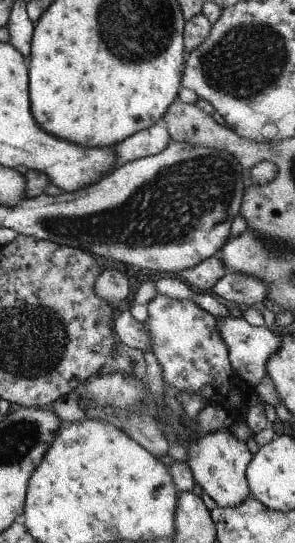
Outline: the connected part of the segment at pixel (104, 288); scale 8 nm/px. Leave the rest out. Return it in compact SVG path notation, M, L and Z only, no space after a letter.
M118 268L104 270L97 277L96 294L106 303L114 306L126 306L126 298L130 294L130 284L126 274Z

